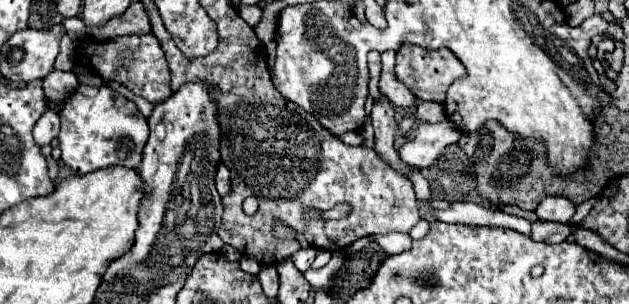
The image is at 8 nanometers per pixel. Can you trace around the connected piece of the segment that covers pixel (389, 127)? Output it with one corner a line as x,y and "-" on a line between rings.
380,93
380,97
374,101
372,113
370,113
374,131
376,131
376,151
378,155
388,161
396,171
402,171
406,175
406,167
398,157
398,151
394,149
394,135
396,135
396,117
394,117
394,107
390,99

